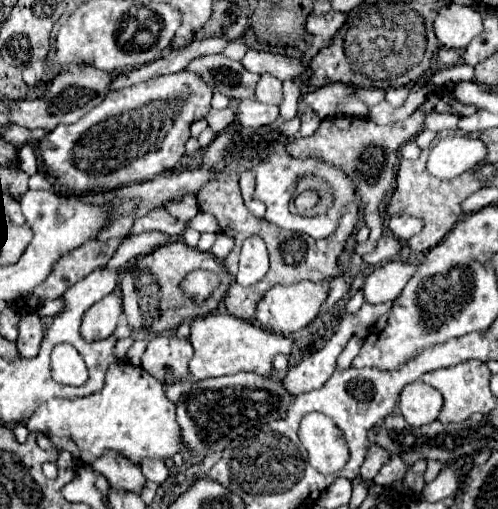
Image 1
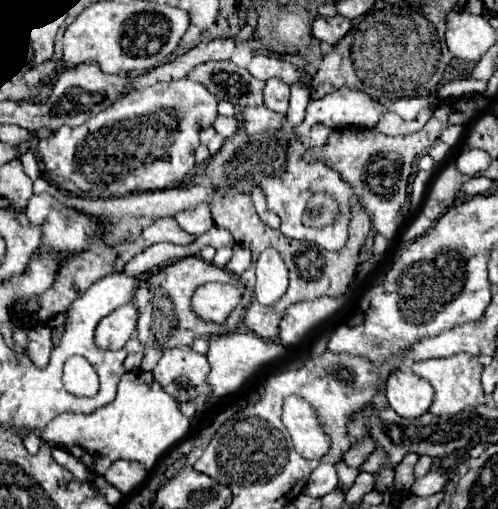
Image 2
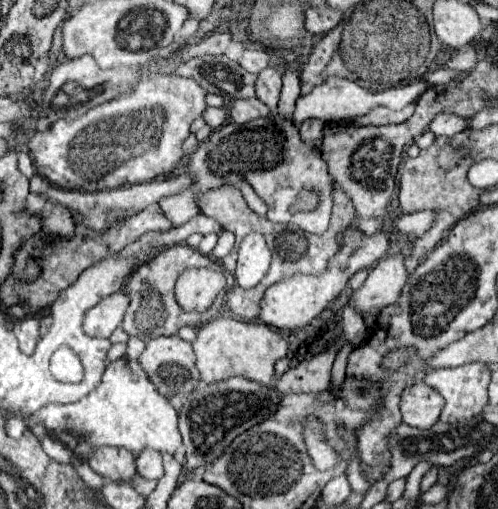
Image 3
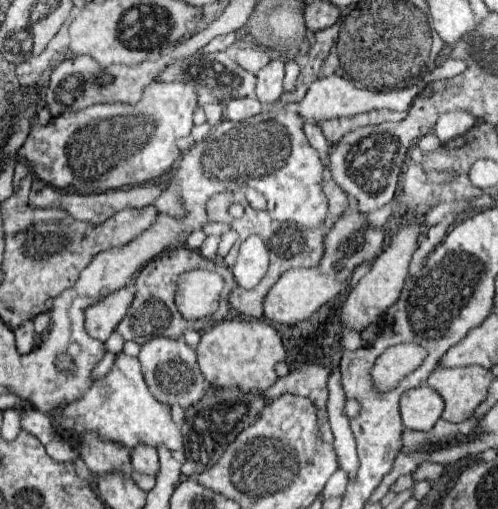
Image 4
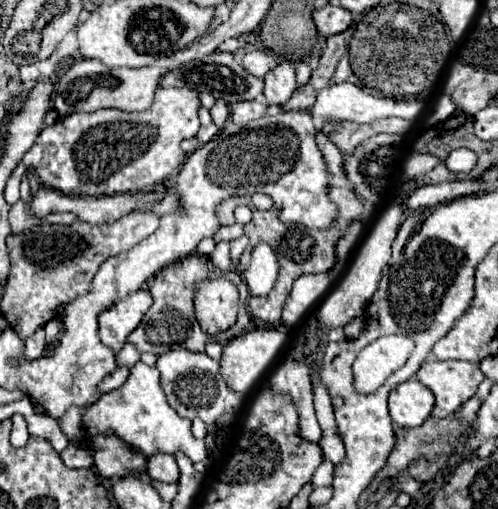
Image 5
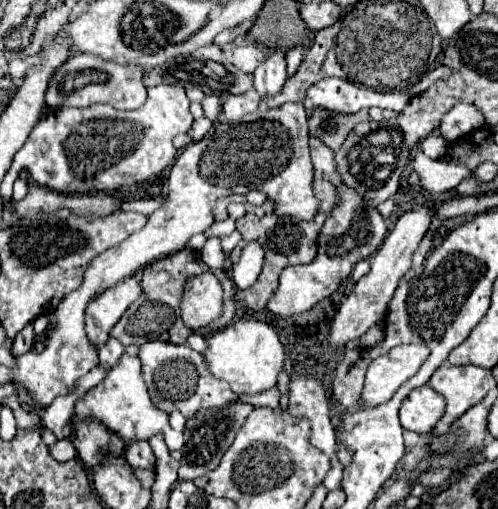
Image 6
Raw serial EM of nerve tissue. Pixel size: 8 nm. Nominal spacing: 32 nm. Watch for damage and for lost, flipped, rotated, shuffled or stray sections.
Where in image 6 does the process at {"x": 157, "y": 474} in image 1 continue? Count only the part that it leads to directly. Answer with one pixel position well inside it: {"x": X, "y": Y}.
{"x": 140, "y": 456}

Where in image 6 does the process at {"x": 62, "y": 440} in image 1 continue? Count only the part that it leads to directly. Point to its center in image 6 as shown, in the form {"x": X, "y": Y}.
{"x": 121, "y": 402}

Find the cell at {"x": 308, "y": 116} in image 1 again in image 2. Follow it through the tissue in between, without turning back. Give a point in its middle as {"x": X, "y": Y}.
{"x": 320, "y": 134}

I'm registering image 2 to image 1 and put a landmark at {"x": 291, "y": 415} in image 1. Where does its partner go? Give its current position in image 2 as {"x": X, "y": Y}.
{"x": 272, "y": 398}

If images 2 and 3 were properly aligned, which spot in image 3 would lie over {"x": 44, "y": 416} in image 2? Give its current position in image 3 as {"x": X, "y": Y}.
{"x": 31, "y": 404}

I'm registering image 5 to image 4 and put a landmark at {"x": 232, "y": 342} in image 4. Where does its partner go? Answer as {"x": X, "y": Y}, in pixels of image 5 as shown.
{"x": 252, "y": 352}

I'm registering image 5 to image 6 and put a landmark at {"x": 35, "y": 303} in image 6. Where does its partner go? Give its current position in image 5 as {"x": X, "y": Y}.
{"x": 45, "y": 308}

